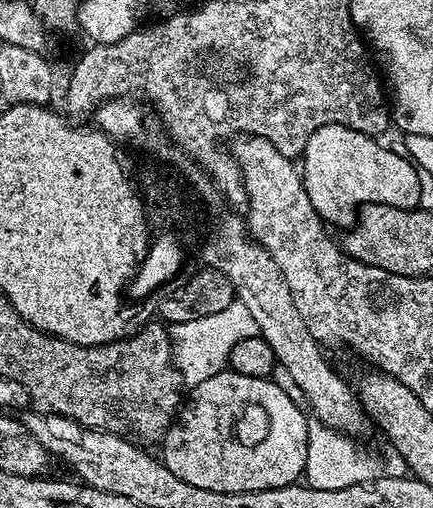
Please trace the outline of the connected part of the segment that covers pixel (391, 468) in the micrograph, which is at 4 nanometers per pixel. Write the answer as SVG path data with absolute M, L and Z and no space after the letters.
M313 421L308 424L306 441L306 467L304 478L306 484L315 490L340 490L344 487L361 485L365 482L376 481L383 477L401 477L406 474L406 465L398 458L389 461L379 461L370 451L359 445L350 434L343 434Z

